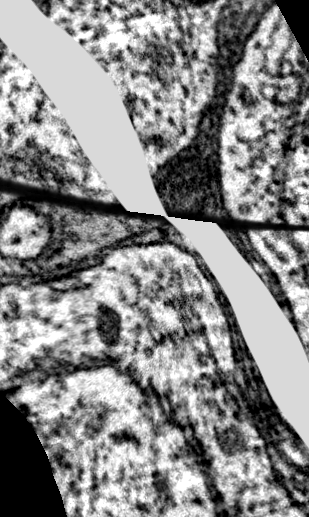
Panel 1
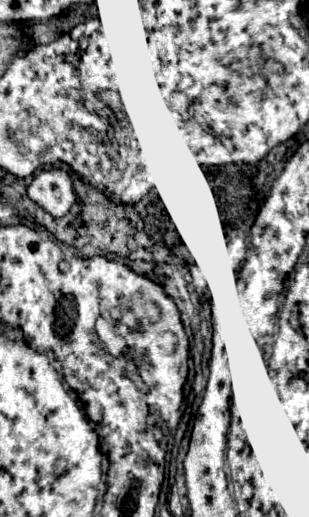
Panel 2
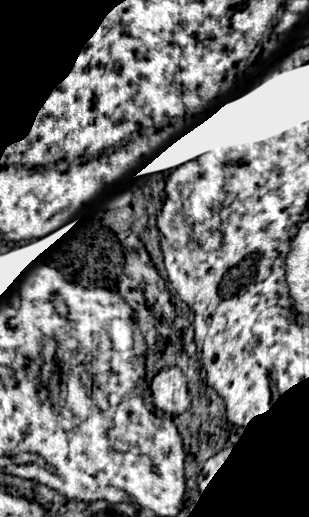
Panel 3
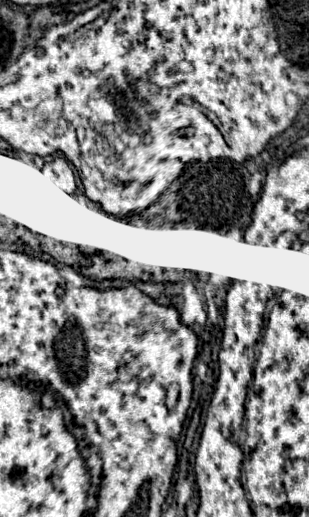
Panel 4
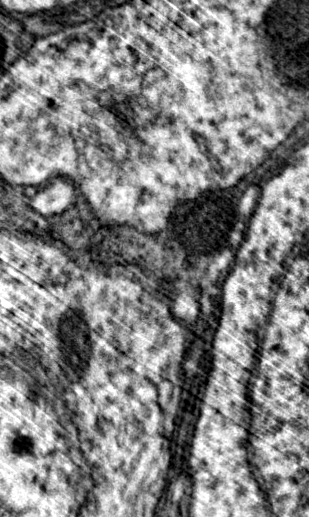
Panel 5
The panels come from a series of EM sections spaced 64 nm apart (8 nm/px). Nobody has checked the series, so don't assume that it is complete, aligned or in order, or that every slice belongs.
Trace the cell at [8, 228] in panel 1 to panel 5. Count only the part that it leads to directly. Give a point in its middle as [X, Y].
[49, 202]

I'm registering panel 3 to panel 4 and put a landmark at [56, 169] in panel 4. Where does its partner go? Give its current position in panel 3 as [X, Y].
[173, 401]

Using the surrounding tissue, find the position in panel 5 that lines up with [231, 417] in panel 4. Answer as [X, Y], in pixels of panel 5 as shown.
[232, 401]

